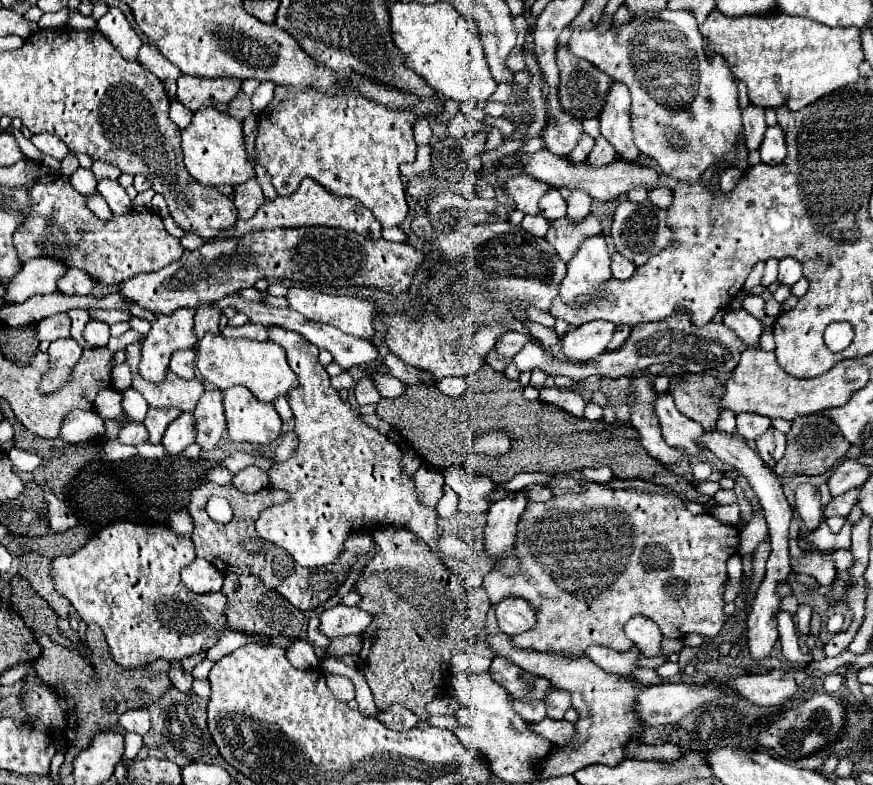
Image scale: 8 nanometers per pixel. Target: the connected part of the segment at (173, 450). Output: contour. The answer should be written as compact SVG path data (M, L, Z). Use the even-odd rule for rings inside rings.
M184 412L166 428L162 436L162 446L168 450L168 454L180 454L192 442L194 442L194 422L190 422L190 412Z

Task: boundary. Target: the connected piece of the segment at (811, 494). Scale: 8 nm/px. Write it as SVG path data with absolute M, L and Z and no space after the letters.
M802 484L796 488L796 498L794 498L794 508L800 514L804 526L808 532L814 532L824 514L822 514L822 504L820 504L820 492L812 484Z

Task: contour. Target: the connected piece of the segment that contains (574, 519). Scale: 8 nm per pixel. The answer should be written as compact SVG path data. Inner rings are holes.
M570 474L566 476L556 476L550 482L552 490L558 490L558 498L544 502L544 504L536 504L530 502L520 518L520 526L518 526L518 554L522 554L522 574L518 574L518 578L502 578L502 574L498 574L498 570L490 570L490 574L484 578L484 590L488 594L490 600L502 600L504 596L510 594L518 594L526 600L530 600L530 604L534 604L538 608L538 622L532 630L528 630L526 634L520 634L518 638L514 638L514 642L518 642L518 646L530 646L532 650L562 650L564 654L584 654L584 650L590 644L600 644L606 648L612 648L616 652L628 652L634 648L634 642L626 638L624 634L624 624L634 616L634 614L642 614L652 618L658 626L662 636L666 638L684 638L690 632L698 632L704 636L716 636L724 622L726 622L726 614L724 614L724 576L726 576L726 560L734 554L738 554L738 544L740 544L740 532L736 530L736 526L724 524L720 522L716 516L712 514L692 514L684 508L684 504L674 498L674 496L650 496L650 494L640 494L634 490L610 490L606 486L600 484L582 484L582 480L574 480L570 478ZM670 516L676 516L676 522L670 522Z

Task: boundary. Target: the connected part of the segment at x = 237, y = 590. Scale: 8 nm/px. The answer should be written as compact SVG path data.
M228 574L224 578L222 594L226 596L226 620L228 626L236 632L246 634L264 634L264 636L292 636L296 638L304 624L304 612L290 606L286 598L282 598L276 590L262 588L258 578L242 576L242 574Z

